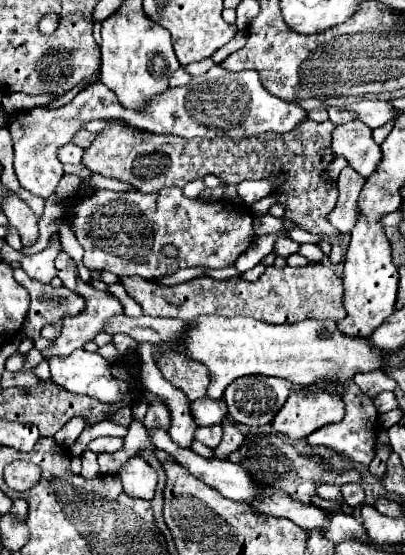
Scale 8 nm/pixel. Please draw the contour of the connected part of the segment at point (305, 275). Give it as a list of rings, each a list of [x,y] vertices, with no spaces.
[[[305,265],[305,267],[267,267],[265,273],[249,283],[239,277],[227,281],[213,281],[209,277],[195,277],[181,285],[165,287],[143,277],[123,279],[127,293],[143,307],[143,315],[151,317],[177,318],[191,323],[201,315],[223,315],[223,317],[253,317],[265,323],[297,323],[303,319],[329,319],[341,321],[345,317],[343,307],[343,283],[327,267]]]

